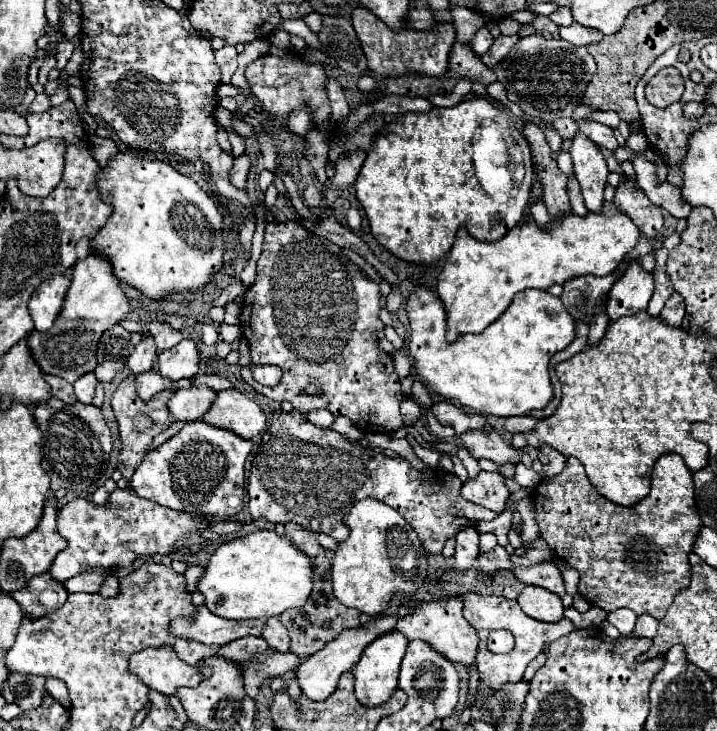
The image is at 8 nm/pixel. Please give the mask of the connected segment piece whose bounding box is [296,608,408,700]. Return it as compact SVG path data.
M398 608L394 614L374 618L374 620L370 620L370 622L358 626L358 628L352 628L352 630L344 630L344 634L340 634L340 638L328 642L328 646L324 646L324 650L312 654L312 656L310 656L304 664L300 664L300 668L296 670L296 676L298 676L298 682L300 682L302 692L304 692L308 698L312 698L312 700L326 700L326 698L338 688L340 676L346 674L346 672L350 672L350 670L358 664L364 648L366 648L370 642L374 642L376 638L380 638L380 636L384 636L384 634L388 634L388 632L394 632L398 618L402 618L404 614L408 614L408 608Z

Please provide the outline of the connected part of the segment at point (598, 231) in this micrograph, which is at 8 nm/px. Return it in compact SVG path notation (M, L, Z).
M604 204L604 210L600 214L588 214L586 218L566 214L564 218L552 220L550 230L540 230L536 222L522 222L518 224L512 232L508 232L502 240L498 242L480 242L472 238L466 228L460 228L454 240L454 246L444 262L444 268L438 276L438 286L436 294L442 300L446 308L446 318L448 318L448 332L446 340L452 344L456 342L458 336L462 334L478 334L486 326L490 326L512 302L516 292L522 292L526 288L538 288L538 290L548 290L552 284L564 284L572 276L608 276L612 274L626 258L626 254L636 246L640 238L640 230L636 224L624 214L620 214L614 204Z

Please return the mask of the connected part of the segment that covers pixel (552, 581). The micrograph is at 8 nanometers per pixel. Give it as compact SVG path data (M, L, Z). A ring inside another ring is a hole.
M540 562L540 564L534 564L530 568L516 566L514 568L514 574L516 574L516 578L520 582L534 584L534 586L542 586L542 588L554 592L560 598L564 598L564 594L566 594L562 574L560 574L560 570L552 562Z

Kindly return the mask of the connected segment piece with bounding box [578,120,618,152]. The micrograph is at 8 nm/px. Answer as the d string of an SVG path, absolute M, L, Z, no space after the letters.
M578 120L578 126L580 126L582 134L590 136L596 142L596 146L608 148L612 152L618 148L618 142L616 142L616 136L614 136L612 128L596 124L596 122L584 122L584 120Z

